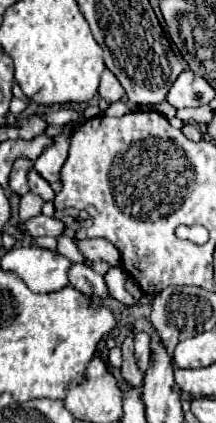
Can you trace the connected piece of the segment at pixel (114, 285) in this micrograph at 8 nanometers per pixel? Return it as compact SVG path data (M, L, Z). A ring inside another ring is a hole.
M117 265L117 267L109 267L109 271L103 275L105 283L107 283L107 289L109 289L109 295L115 297L117 301L121 301L123 305L127 307L133 307L137 305L137 301L129 295L129 291L125 289L125 281L127 281L127 275L123 273L123 269Z

